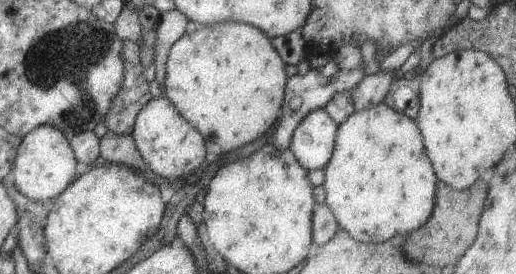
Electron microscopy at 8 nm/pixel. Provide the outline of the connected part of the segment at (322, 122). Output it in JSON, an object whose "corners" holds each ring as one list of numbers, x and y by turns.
{"corners":[[322,108,309,111,297,123,288,146,305,170,323,169,335,146,337,124]]}

